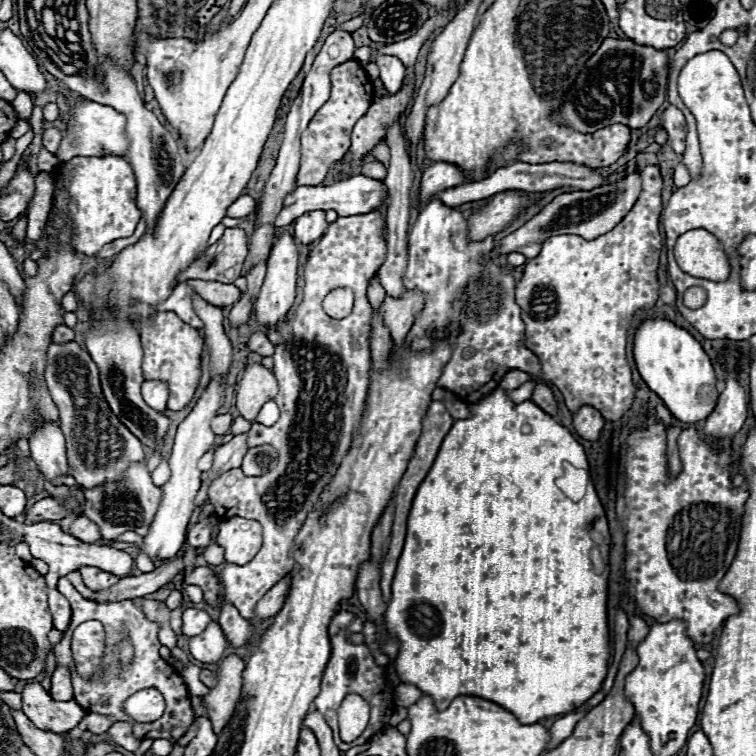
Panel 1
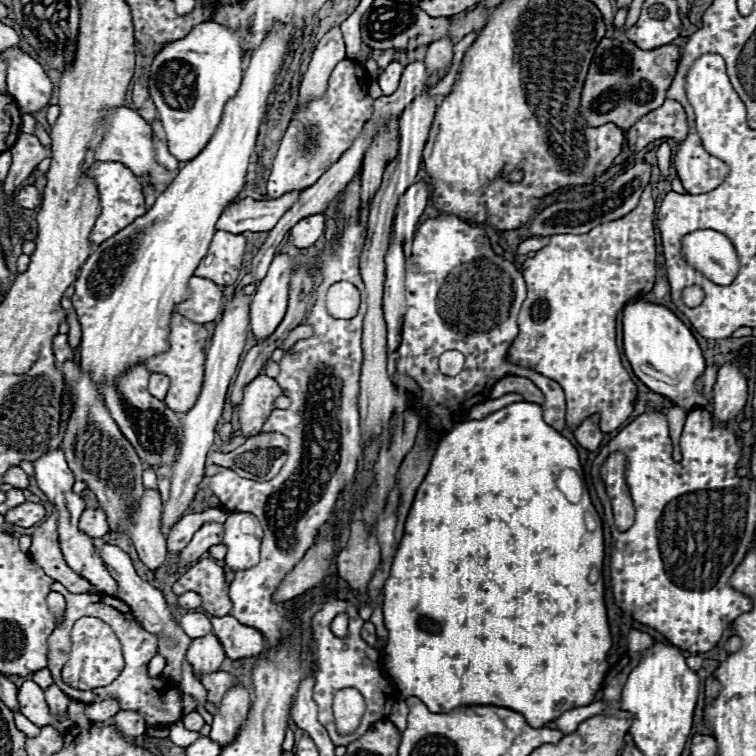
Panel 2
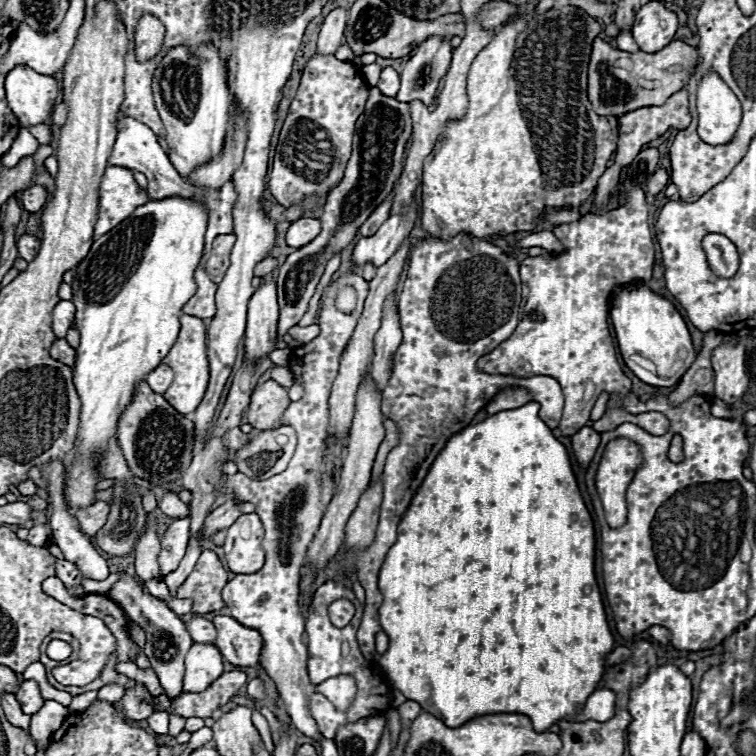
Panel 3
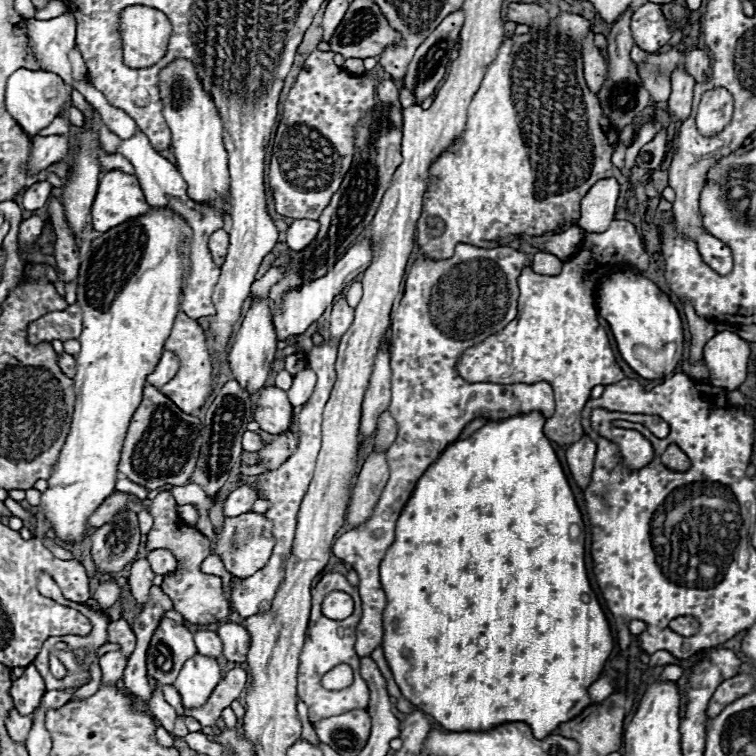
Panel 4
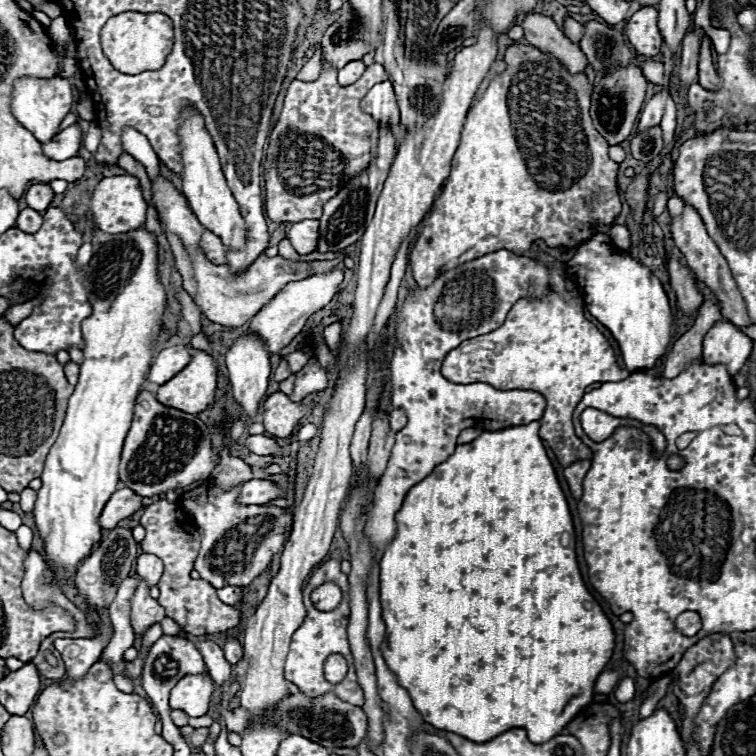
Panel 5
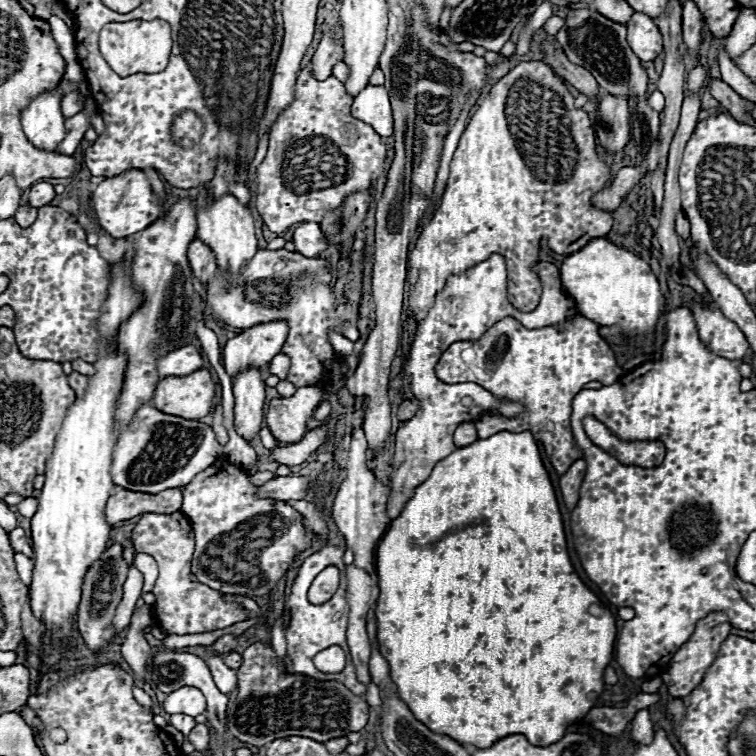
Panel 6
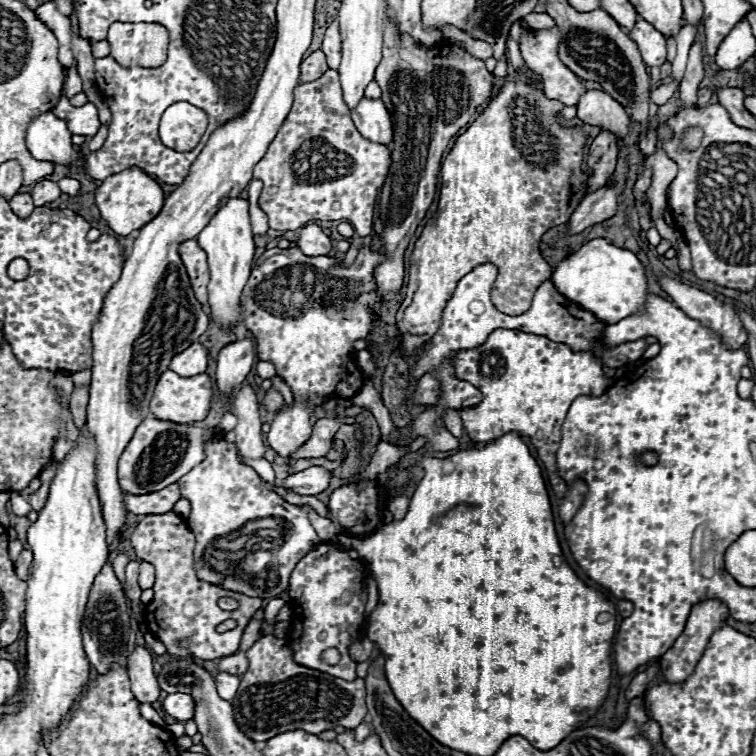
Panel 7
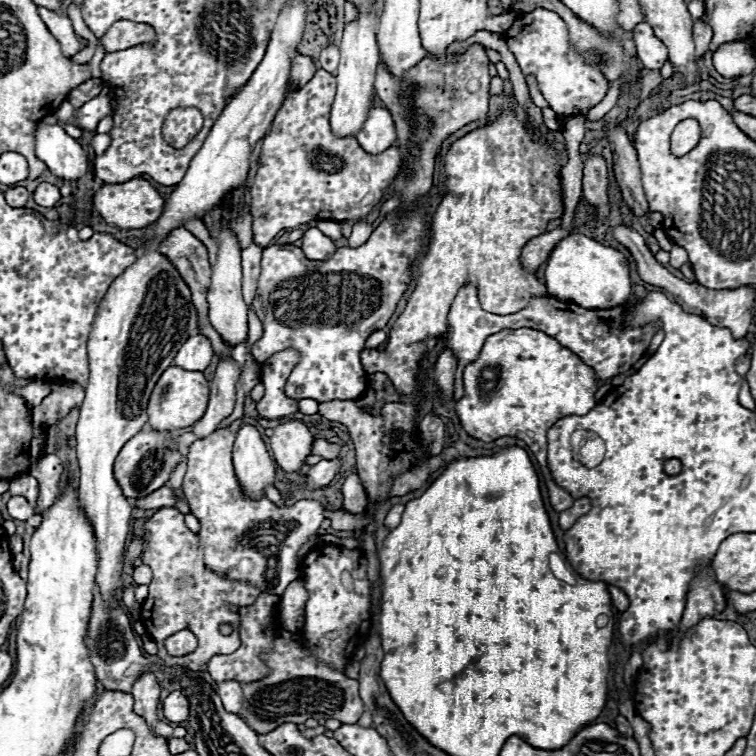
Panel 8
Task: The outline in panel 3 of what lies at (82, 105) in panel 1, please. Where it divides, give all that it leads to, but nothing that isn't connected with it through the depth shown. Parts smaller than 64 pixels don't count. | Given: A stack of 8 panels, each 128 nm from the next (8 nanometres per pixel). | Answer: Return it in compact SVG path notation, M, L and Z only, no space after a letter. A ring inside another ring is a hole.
M130 116L124 118L124 128L118 132L118 140L114 142L114 148L108 156L108 162L114 166L124 166L124 168L146 174L146 178L150 182L148 196L152 200L162 200L162 198L170 198L170 196L190 198L198 192L186 180L182 180L182 176L176 172L176 168L172 166L172 162L166 156L166 152L160 148L156 134L152 134L152 130L148 130L148 126L144 126L142 122L136 122L136 118L130 118Z

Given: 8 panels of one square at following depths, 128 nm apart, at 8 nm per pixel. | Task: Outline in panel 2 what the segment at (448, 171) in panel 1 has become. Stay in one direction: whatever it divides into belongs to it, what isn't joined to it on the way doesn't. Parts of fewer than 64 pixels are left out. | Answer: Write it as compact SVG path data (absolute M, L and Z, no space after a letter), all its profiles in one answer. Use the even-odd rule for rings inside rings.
M420 180L412 184L406 190L406 194L402 194L398 208L396 208L396 222L394 222L394 238L398 238L400 242L412 240L416 224L420 216L424 214L426 200L430 198L430 190L432 190L430 182Z

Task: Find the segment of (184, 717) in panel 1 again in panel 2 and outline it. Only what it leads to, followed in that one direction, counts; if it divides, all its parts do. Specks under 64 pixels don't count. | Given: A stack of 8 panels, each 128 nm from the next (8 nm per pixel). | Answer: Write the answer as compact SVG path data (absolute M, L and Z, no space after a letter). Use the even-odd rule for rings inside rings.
M60 582L52 584L54 592L60 592L66 598L66 620L52 632L52 636L48 638L48 668L52 672L54 682L72 698L84 704L96 704L96 702L104 702L108 698L116 698L120 704L120 710L134 710L140 712L144 716L146 728L152 726L172 726L176 722L182 720L182 692L178 690L178 686L174 682L168 682L168 678L164 678L162 674L152 678L148 676L148 662L152 660L152 656L156 654L156 636L148 634L132 616L132 610L118 598L106 596L106 594L72 594L68 592ZM82 616L96 616L100 620L104 620L108 626L112 626L114 634L118 636L120 644L122 644L122 652L124 652L124 660L126 666L122 670L122 674L108 684L106 688L96 688L96 690L76 690L72 686L68 686L62 680L61 670L69 656L63 656L62 652L71 650L71 630L74 622Z

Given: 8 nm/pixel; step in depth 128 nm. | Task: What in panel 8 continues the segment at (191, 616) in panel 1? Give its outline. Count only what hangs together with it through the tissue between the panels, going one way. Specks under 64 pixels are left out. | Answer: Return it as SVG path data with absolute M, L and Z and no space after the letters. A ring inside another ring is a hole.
M224 680L218 684L218 696L222 698L224 702L224 708L228 712L234 712L234 714L240 714L242 712L242 688L240 688L240 682L236 680Z

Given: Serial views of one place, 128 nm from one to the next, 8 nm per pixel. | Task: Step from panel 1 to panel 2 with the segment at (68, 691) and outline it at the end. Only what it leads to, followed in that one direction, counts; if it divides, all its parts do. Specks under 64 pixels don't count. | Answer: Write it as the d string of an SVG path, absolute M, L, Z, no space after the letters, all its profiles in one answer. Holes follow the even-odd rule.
M52 684L44 694L46 694L46 702L48 702L52 714L62 714L70 704L70 698L56 684Z

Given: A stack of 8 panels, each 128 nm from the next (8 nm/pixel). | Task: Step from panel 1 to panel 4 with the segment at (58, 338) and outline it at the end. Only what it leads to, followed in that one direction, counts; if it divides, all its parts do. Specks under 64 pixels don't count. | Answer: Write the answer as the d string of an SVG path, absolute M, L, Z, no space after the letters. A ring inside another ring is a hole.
M64 352L64 354L58 354L58 366L62 368L62 372L70 378L74 378L74 356Z

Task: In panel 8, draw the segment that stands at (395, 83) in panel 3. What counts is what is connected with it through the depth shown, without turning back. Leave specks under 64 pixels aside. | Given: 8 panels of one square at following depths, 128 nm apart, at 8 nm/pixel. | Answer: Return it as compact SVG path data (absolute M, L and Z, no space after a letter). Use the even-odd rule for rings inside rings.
M376 106L368 110L366 122L360 134L356 134L356 138L360 146L370 154L380 154L382 150L390 148L396 140L396 130L390 112L386 108L376 108Z

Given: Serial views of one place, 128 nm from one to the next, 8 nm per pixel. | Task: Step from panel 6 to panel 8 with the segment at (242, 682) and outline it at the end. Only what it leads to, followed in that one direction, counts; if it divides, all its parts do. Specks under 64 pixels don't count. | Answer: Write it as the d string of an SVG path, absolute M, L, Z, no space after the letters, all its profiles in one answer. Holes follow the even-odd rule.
M282 632L274 638L272 650L260 654L262 662L270 668L270 674L256 680L242 684L244 692L244 710L242 718L256 730L256 734L268 734L280 726L280 722L304 724L306 720L340 720L344 722L358 722L364 712L364 704L358 696L358 680L344 676L342 672L332 670L326 664L318 664L300 646L298 638L290 632Z

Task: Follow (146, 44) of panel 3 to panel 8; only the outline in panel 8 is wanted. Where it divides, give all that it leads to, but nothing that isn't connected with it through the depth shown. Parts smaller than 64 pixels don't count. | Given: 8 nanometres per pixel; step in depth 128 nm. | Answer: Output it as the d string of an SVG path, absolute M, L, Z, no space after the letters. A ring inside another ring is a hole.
M118 20L110 26L106 36L100 40L106 52L118 52L140 44L156 42L156 32L148 24L136 24L130 20Z

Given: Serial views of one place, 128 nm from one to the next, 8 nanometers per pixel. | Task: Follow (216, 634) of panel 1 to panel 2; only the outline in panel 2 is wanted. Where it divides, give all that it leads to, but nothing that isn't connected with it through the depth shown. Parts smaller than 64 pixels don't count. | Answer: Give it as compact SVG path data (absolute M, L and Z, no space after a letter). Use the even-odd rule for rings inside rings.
M206 634L202 638L196 638L186 654L188 662L194 668L194 674L210 674L210 672L218 672L222 660L226 658L224 648L220 644L220 640L216 638L216 634Z

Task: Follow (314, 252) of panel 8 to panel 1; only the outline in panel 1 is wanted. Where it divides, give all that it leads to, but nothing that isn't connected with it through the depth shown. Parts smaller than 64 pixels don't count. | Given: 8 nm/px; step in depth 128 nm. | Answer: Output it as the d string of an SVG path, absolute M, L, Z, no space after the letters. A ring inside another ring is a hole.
M322 210L306 212L294 220L294 236L298 238L300 244L310 244L324 234L326 226L328 226L328 222L326 222Z

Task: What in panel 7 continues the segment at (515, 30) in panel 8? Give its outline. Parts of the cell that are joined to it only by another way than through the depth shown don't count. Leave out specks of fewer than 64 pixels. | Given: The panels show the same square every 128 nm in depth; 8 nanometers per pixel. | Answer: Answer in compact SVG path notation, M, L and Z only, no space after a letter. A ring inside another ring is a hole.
M552 28L552 30L530 30L528 34L522 36L520 40L520 52L522 52L522 58L526 60L528 68L542 76L542 84L544 84L544 94L550 98L550 100L560 100L564 102L566 106L574 106L578 104L578 98L584 90L588 90L588 86L584 84L582 78L578 78L572 70L568 70L560 58L558 58L558 44L560 44L560 32L558 28Z

